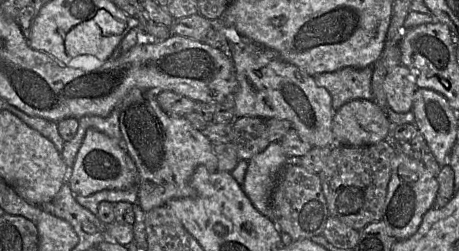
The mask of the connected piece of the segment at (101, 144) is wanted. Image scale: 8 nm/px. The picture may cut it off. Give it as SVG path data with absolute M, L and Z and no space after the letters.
M89 128L71 167L69 185L75 196L89 196L101 190L122 190L138 184L138 170L123 144Z

